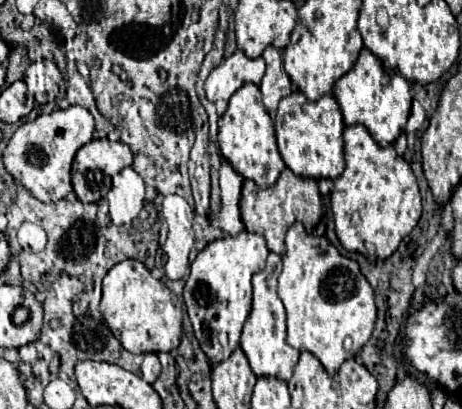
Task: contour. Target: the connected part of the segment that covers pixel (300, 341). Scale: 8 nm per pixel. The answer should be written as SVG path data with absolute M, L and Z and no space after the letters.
M298 222L286 234L282 264L278 296L286 308L286 342L298 352L314 354L328 374L336 374L338 366L358 354L372 336L376 324L374 290L354 260L342 256L326 238L308 234Z

